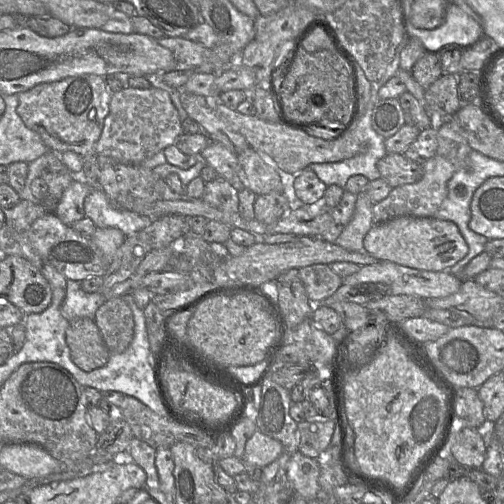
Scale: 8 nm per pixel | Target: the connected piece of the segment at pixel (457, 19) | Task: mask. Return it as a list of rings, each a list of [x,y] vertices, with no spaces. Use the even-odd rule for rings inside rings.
[[[450,2],[448,4],[444,23],[435,29],[416,28],[410,21],[405,21],[405,25],[410,36],[410,40],[413,38],[420,41],[425,50],[432,53],[442,53],[444,52],[442,49],[450,44],[469,47],[484,36],[481,25],[459,8],[454,2]]]

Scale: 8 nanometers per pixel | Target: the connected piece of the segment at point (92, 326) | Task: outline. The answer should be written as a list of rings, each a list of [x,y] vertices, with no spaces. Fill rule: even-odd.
[[[86,317],[69,322],[66,342],[72,361],[86,372],[105,366],[111,354],[96,322]]]

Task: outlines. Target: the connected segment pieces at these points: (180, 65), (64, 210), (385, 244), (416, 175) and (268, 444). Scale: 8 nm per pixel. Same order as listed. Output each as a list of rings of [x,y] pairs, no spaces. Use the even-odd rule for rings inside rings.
[[[162,37],[156,39],[157,43],[169,49],[175,60],[175,70],[193,69],[204,60],[206,48],[201,44],[182,37]]]
[[[76,178],[66,188],[59,200],[54,212],[56,217],[69,226],[85,217],[84,200],[92,190],[93,187],[82,178]]]
[[[401,216],[375,223],[365,235],[363,245],[365,251],[378,260],[426,271],[448,271],[468,253],[468,245],[458,226],[435,217]]]
[[[387,153],[378,161],[377,168],[392,188],[413,184],[422,176],[422,165],[400,153]]]
[[[257,429],[246,442],[242,461],[244,465],[263,468],[278,458],[282,451],[281,442]]]

